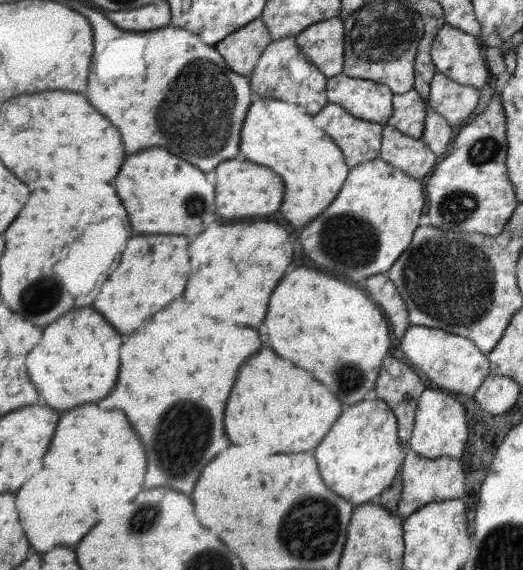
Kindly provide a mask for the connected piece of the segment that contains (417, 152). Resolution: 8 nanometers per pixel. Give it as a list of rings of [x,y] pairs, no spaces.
[[[384,124],[381,129],[379,158],[413,179],[432,171],[438,157],[419,139],[413,139]]]

